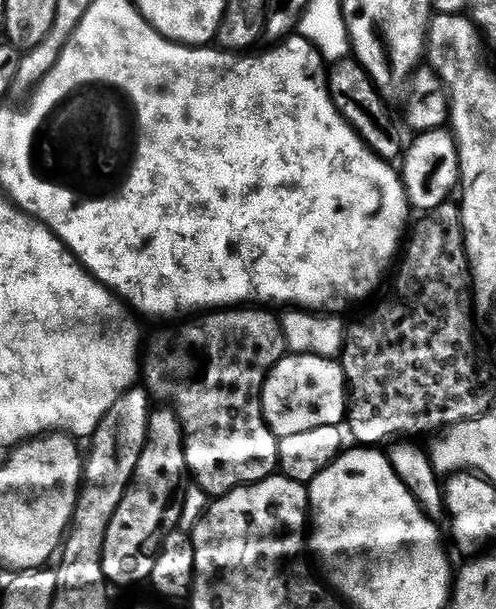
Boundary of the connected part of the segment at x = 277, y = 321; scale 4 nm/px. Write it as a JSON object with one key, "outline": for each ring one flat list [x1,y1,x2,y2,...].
{"outline":[[239,305,229,309,212,311,203,314,201,317,194,317,186,321,191,321,191,323,184,324,175,335,156,336,150,343,150,352,147,355,145,352,144,362,140,367,140,375,144,380,144,386,155,400,165,401,177,413,178,420,182,423,182,436,186,442,186,465,189,474,197,487,208,497,226,495,237,487,247,487,249,483,259,483,278,471,279,439,268,429,266,418,262,416,262,390,264,389,264,381,268,377,268,373,288,352,286,350,286,338,282,332,281,318,277,314,274,316,270,311,273,310,263,309,258,305]]}

